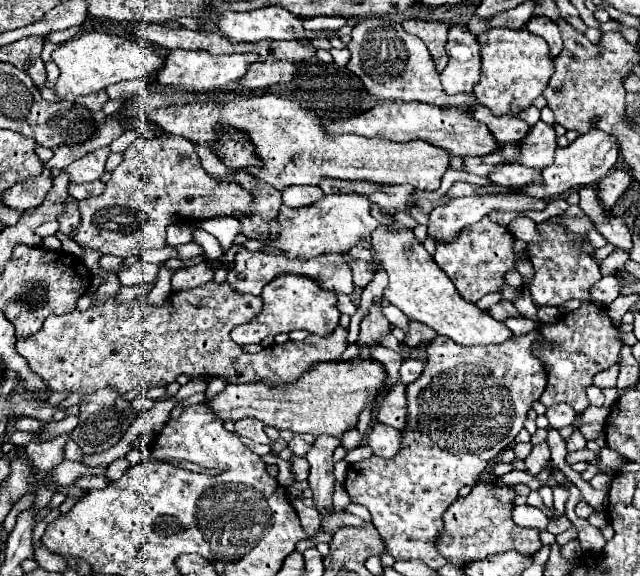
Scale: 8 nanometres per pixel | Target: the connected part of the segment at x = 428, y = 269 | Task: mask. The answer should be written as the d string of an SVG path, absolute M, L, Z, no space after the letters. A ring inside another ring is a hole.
M372 208L372 214L380 220L380 226L376 232L372 232L372 250L374 258L370 262L382 262L388 272L388 286L384 290L384 296L400 308L410 320L422 322L430 328L434 328L440 336L452 338L460 346L498 346L504 344L508 338L512 338L510 328L504 322L494 320L486 310L480 310L476 304L466 302L460 298L458 290L454 290L452 280L444 274L444 270L428 256L424 246L414 238L412 230L398 230L392 232L390 224L392 218L382 218L378 208ZM404 250L410 250L406 256Z

